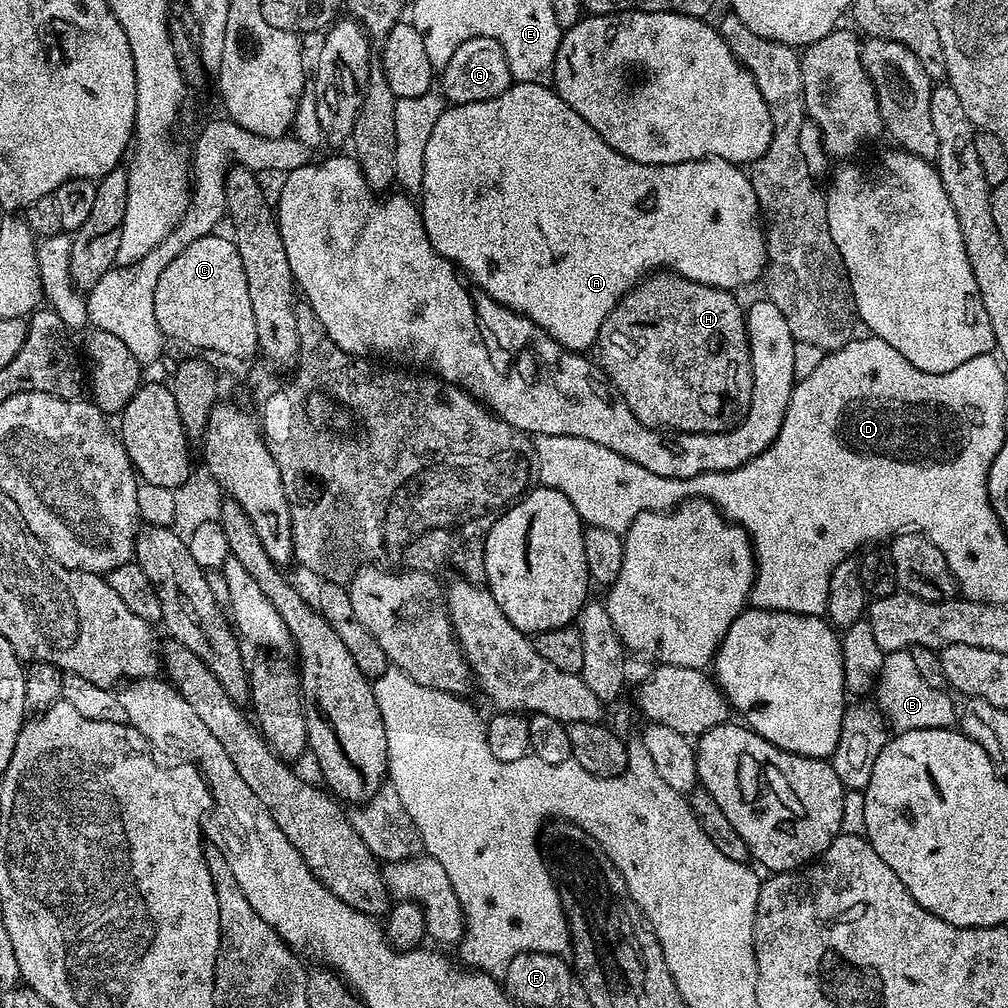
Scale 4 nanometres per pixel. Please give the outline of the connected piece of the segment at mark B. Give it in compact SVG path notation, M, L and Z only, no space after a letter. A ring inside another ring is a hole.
M908 650L885 655L880 676L876 680L874 703L896 732L953 727L958 720L958 704L951 698L953 699L945 689L934 689L919 677Z

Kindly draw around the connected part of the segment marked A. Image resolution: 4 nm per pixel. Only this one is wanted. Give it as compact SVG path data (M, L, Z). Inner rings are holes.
M513 83L498 98L446 107L435 123L430 142L426 145L422 198L426 234L438 254L456 265L487 296L510 310L521 312L539 328L546 330L546 334L554 337L561 346L581 354L587 353L587 348L599 341L602 322L606 322L617 302L645 276L657 270L677 272L687 280L706 286L741 290L755 280L757 283L763 277L768 263L768 241L760 215L760 203L754 194L752 177L741 165L713 156L677 164L634 162L605 142L602 134L598 134L598 130L594 130L594 126L590 126L590 122L586 122L578 110L566 106L566 102L562 102L560 95L548 84Z

